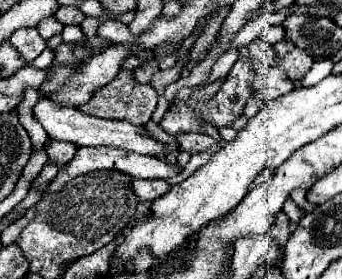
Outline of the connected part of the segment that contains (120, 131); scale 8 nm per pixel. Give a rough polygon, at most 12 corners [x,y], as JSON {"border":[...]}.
{"border":[[49,96],[33,116],[49,138],[159,156],[177,150],[141,126],[95,118]]}

